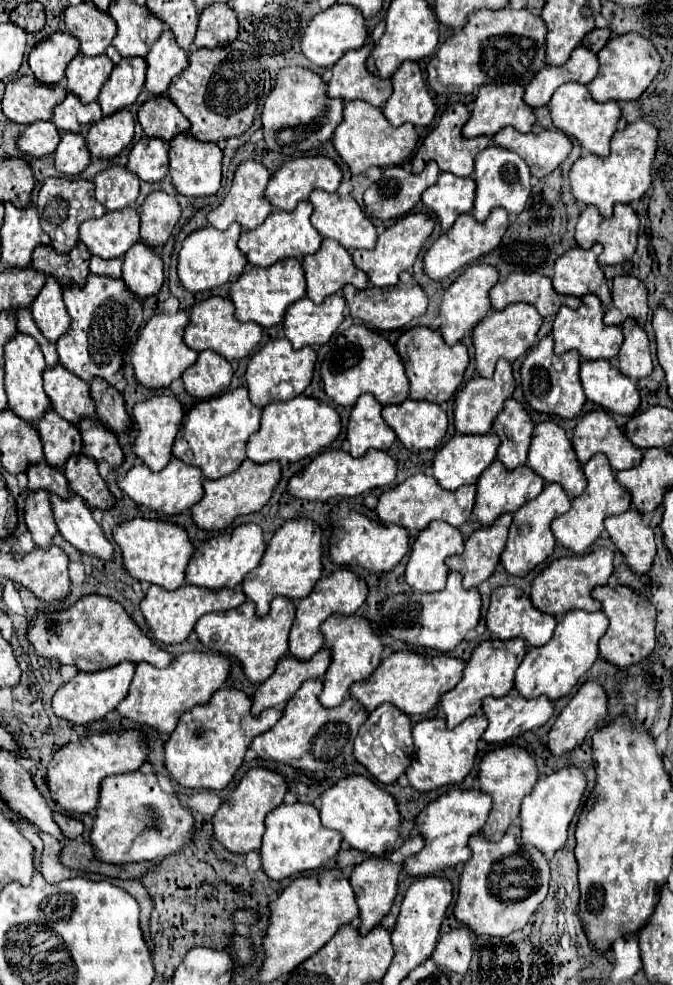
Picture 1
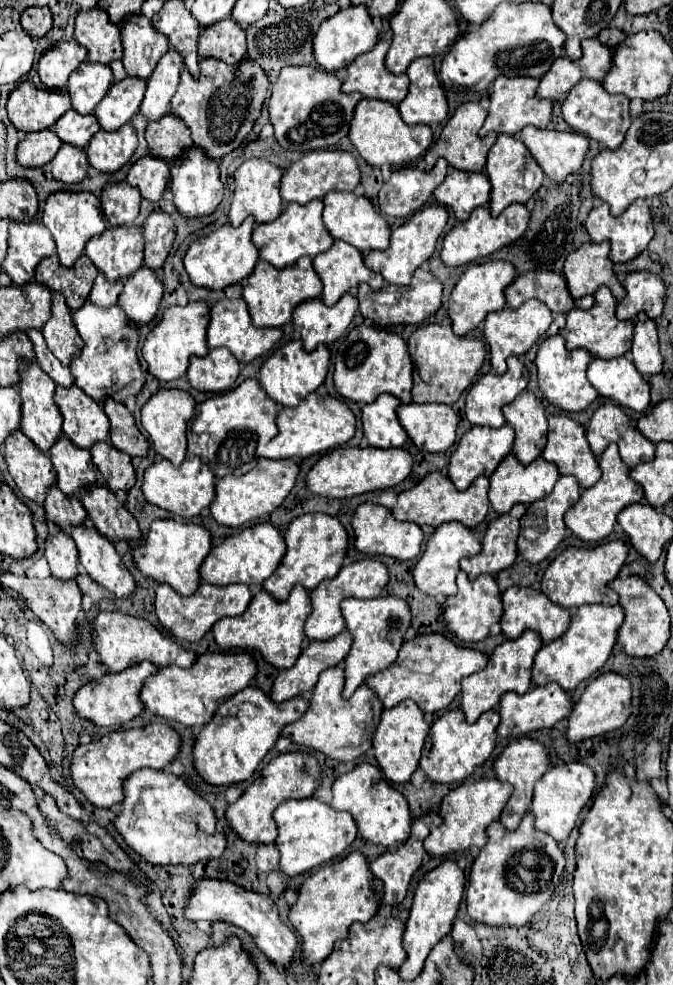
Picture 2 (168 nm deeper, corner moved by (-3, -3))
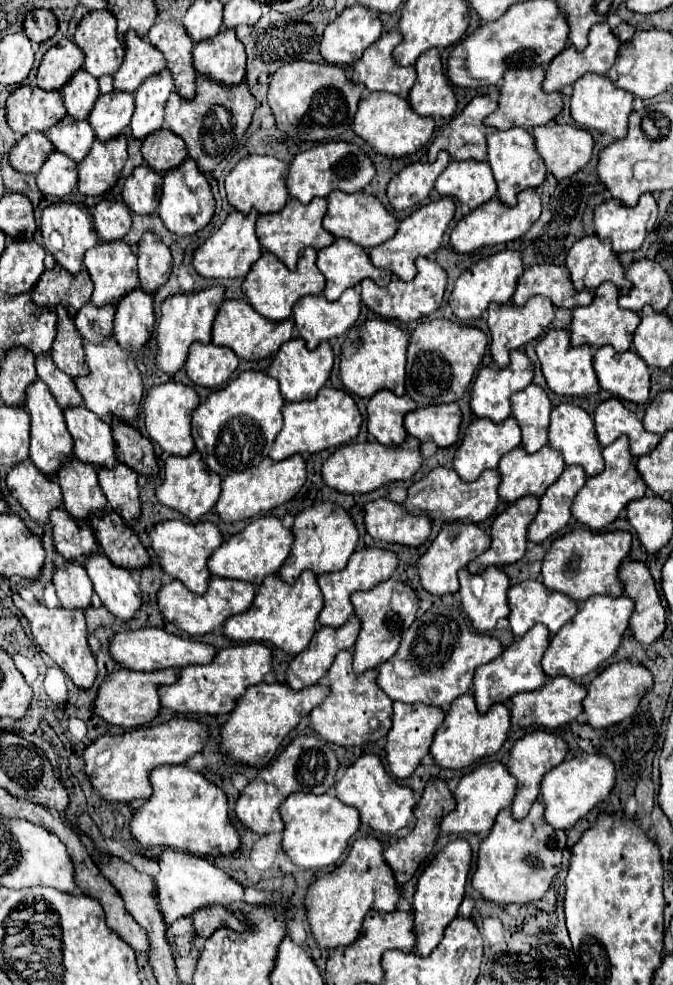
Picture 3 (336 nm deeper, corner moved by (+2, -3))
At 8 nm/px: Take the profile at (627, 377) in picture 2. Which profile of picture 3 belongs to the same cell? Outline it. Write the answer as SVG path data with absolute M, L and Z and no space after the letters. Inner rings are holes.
M614 347L594 351L594 369L600 387L614 397L644 405L650 395L650 371L636 351L618 353Z

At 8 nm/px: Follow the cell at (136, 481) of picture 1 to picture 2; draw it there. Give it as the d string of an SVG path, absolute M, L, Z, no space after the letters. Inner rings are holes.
M187 455L179 467L173 467L169 461L163 459L163 461L157 461L145 469L141 491L149 503L153 503L169 513L189 519L189 517L197 515L201 509L211 505L211 501L215 497L215 475L195 455Z

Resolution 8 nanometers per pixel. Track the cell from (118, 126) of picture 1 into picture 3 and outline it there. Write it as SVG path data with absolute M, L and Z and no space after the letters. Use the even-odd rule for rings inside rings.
M126 137L110 141L94 141L92 151L78 163L78 195L98 197L112 189L128 159Z

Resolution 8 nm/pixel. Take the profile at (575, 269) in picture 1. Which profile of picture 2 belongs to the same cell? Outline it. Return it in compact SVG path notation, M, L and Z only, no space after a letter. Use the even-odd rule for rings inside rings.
M585 243L567 255L563 275L567 281L567 289L575 299L593 295L601 285L609 287L617 301L623 299L625 289L617 281L613 263L607 255L609 243Z

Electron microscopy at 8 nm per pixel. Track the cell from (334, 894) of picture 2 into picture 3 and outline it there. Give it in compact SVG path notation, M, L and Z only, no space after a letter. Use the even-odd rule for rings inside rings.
M358 837L344 863L310 885L306 893L308 921L318 945L350 945L360 935L364 915L368 911L396 911L400 897L400 887L394 883L394 873L384 859L382 841L376 837Z

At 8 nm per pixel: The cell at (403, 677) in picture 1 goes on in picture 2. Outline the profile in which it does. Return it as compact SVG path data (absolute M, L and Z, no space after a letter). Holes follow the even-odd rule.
M429 633L417 635L411 641L403 643L395 663L377 675L371 675L365 683L375 691L385 709L395 707L399 701L411 699L423 713L437 713L441 709L447 709L455 695L461 691L461 679L477 673L485 667L485 663L487 655L479 653L477 649L459 647L443 633Z

